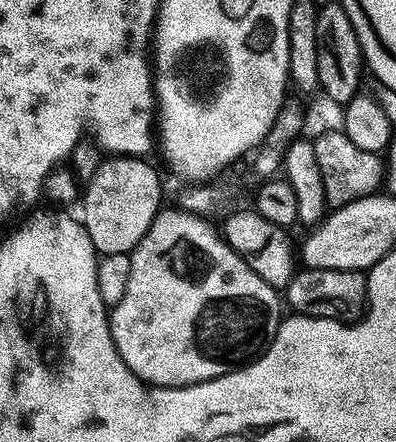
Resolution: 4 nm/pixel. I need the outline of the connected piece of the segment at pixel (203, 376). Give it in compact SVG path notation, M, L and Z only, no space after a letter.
M180 208L160 209L159 214L149 224L149 232L141 236L141 240L131 251L131 267L129 268L129 285L125 288L125 296L121 298L118 304L110 311L111 335L115 341L117 352L121 360L131 369L142 382L152 386L192 386L198 382L208 382L222 374L228 374L236 366L244 365L248 360L254 359L266 347L267 343L275 336L275 329L278 328L281 321L279 314L279 302L281 306L281 294L276 287L265 284L249 264L238 254L231 245L223 239L222 233L210 226L212 224L206 217L199 217L196 214L190 214Z

